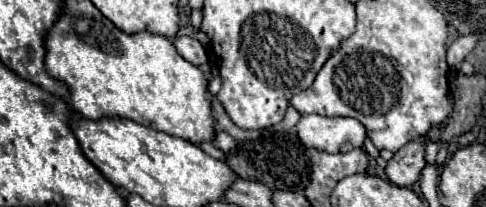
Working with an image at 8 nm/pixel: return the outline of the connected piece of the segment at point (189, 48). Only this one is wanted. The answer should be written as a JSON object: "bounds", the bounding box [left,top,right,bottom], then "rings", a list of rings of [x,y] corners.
{"bounds":[173,36,207,66],"rings":[[[179,36],[173,40],[173,46],[177,48],[177,52],[187,60],[191,62],[193,66],[201,66],[207,62],[207,56],[205,56],[205,50],[203,46],[199,44],[199,40],[191,38],[191,36]]]}

